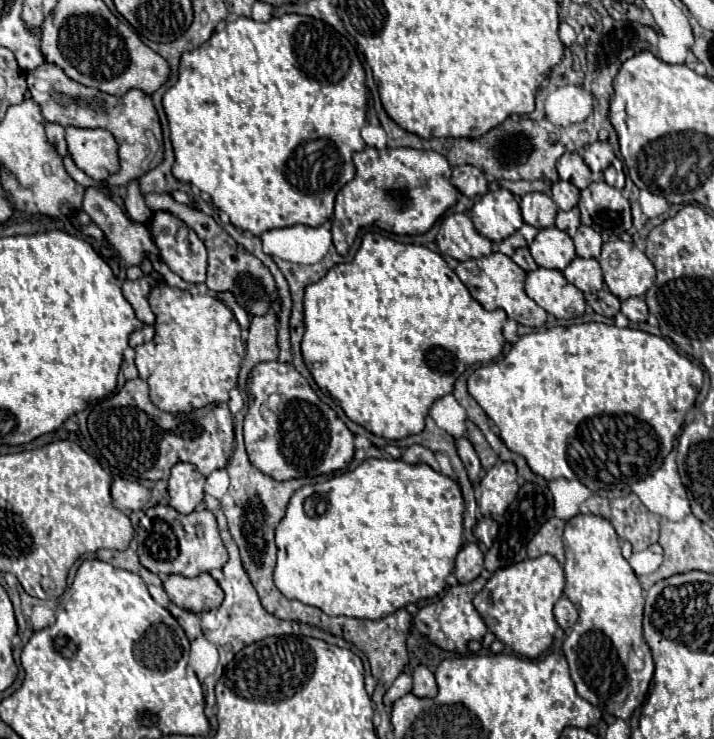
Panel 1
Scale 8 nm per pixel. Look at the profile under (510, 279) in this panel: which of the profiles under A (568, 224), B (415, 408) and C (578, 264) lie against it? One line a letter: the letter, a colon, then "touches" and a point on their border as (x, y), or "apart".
A: apart
B: touches (476, 299)
C: apart

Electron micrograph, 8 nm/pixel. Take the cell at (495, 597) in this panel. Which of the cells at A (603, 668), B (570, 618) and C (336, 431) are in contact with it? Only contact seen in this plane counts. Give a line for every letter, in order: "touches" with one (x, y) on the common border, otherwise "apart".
A: touches (565, 579)
B: touches (553, 609)
C: apart

